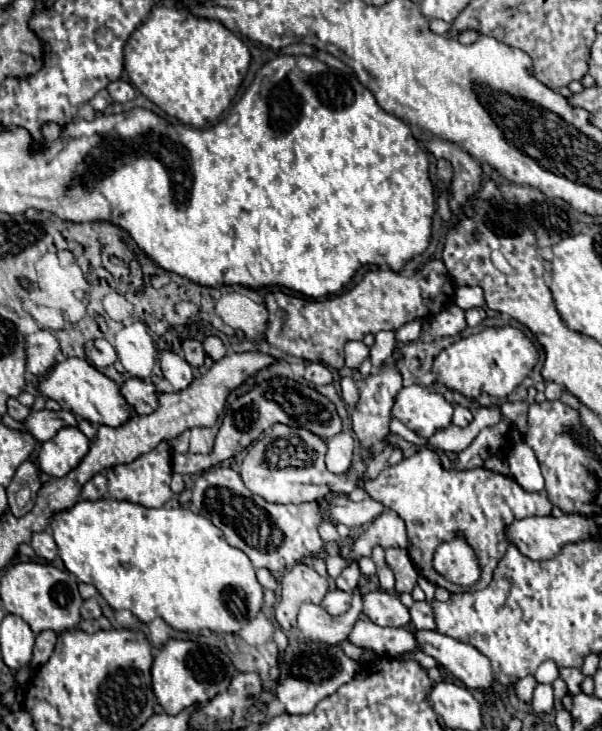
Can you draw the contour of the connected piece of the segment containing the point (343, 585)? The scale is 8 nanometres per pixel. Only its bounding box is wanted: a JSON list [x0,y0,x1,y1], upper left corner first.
[336,565,360,593]

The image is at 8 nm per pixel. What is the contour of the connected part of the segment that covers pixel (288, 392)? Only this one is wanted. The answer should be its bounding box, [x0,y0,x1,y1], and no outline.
[172,377,342,475]

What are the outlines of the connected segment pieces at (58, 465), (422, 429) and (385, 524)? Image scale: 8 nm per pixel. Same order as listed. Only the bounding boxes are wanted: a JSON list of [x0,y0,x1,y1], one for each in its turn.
[[38,427,90,477],[392,385,454,439],[348,511,408,559]]

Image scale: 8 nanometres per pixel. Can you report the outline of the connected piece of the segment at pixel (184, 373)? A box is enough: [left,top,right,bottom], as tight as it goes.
[160,351,194,391]

